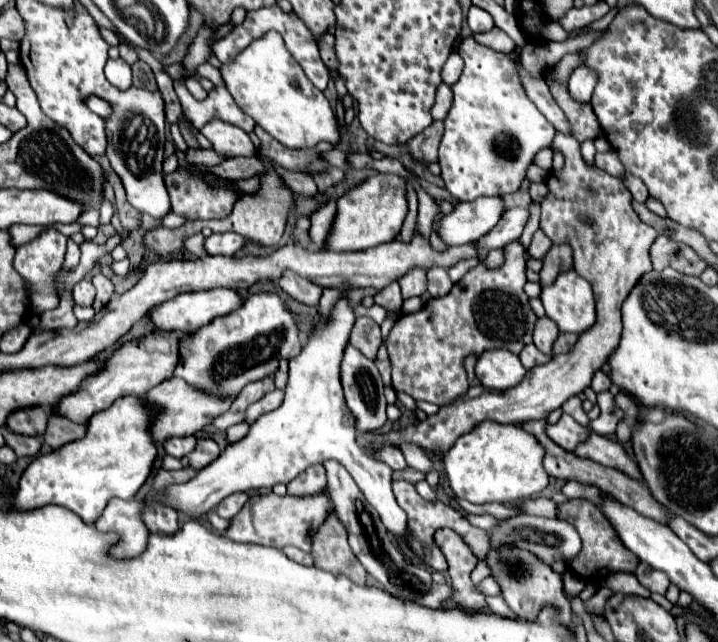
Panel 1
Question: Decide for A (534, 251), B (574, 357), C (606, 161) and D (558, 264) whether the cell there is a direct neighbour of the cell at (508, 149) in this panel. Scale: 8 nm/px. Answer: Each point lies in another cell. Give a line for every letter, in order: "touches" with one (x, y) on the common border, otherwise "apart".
A: apart
B: touches (553, 137)
C: apart
D: apart

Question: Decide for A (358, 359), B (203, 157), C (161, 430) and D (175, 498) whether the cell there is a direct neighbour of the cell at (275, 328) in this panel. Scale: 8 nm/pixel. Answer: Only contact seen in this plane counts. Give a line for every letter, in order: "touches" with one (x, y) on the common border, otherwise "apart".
A: apart
B: apart
C: touches (202, 389)
D: touches (297, 353)

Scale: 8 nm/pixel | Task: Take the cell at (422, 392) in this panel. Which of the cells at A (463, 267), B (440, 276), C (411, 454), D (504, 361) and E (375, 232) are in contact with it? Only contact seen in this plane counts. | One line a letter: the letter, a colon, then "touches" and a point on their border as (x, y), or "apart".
A: touches (466, 272)
B: touches (444, 294)
C: apart
D: touches (498, 348)
E: apart

